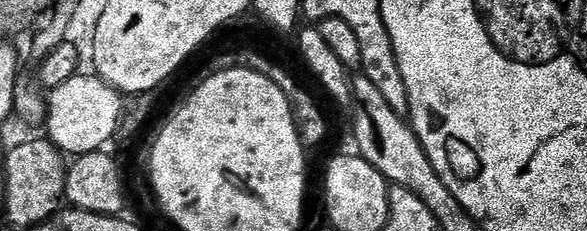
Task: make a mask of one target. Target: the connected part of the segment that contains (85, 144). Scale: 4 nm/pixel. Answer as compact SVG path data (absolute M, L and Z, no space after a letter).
M77 72L66 84L58 84L47 95L48 116L46 137L65 156L95 154L103 151L111 138L117 137L122 117L122 95L109 82L103 82L95 73Z

